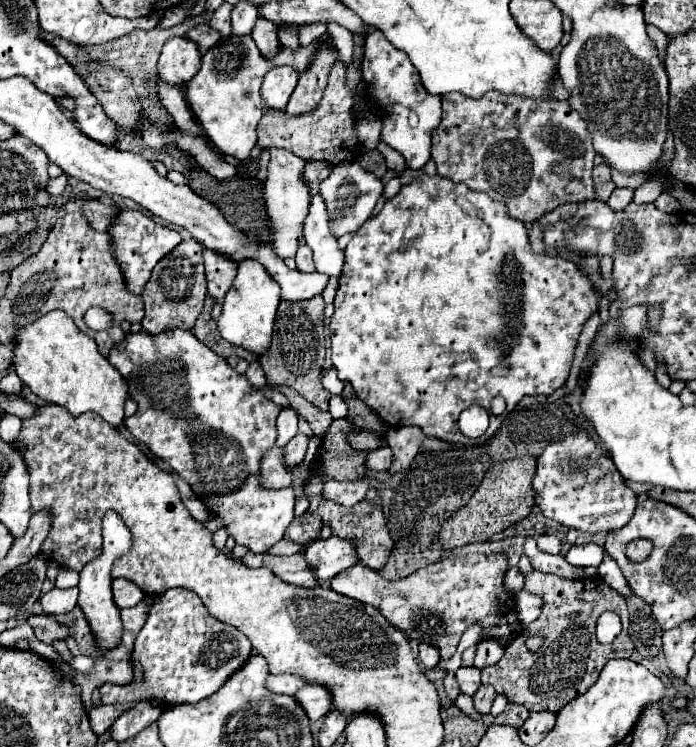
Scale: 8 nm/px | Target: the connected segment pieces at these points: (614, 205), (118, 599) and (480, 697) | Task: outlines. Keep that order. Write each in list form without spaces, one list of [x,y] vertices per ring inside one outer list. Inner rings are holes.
[[[616,188],[608,198],[608,206],[612,210],[624,210],[632,202],[632,194],[634,194],[632,188]]]
[[[114,578],[112,590],[114,590],[114,602],[118,608],[136,606],[144,598],[144,592],[134,582],[130,582],[126,578]]]
[[[482,686],[482,688],[474,694],[474,708],[476,708],[480,714],[490,714],[490,708],[492,708],[494,698],[496,698],[494,688]]]

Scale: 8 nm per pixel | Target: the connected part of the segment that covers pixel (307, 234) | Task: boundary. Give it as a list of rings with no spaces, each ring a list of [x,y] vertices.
[[[320,194],[312,198],[310,212],[304,222],[304,240],[314,252],[316,270],[328,276],[340,276],[344,266],[344,250],[340,250],[338,240],[330,230],[328,212]]]

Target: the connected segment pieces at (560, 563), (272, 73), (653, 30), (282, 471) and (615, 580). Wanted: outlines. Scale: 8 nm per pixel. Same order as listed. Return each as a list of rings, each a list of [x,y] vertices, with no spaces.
[[[526,538],[524,554],[530,558],[534,570],[556,574],[556,576],[566,578],[566,580],[578,580],[578,578],[584,578],[586,576],[584,574],[584,568],[578,568],[578,566],[568,564],[564,560],[564,556],[552,556],[552,554],[546,554],[546,552],[538,550],[538,546],[536,546],[536,542],[532,538]]]
[[[278,66],[268,70],[262,82],[262,98],[274,110],[284,110],[290,94],[298,84],[298,72],[292,66]]]
[[[648,26],[646,30],[648,30],[648,36],[654,40],[654,44],[656,44],[656,48],[658,48],[658,56],[660,56],[660,60],[662,60],[662,64],[664,64],[664,56],[666,56],[666,44],[668,44],[666,34],[664,34],[660,28],[656,28],[656,26]]]
[[[272,448],[260,458],[260,486],[286,488],[290,486],[290,470],[282,464],[282,448]]]
[[[606,554],[602,564],[600,564],[597,570],[600,578],[623,597],[626,598],[631,594],[631,588],[621,570],[618,568],[616,561],[612,560],[608,554]]]

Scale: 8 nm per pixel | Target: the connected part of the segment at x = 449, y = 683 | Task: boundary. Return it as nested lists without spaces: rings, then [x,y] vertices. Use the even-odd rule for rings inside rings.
[[[446,674],[446,678],[444,678],[444,690],[446,690],[446,694],[448,694],[448,698],[452,702],[458,698],[460,688],[458,688],[458,682],[456,682],[456,676],[454,674]]]

